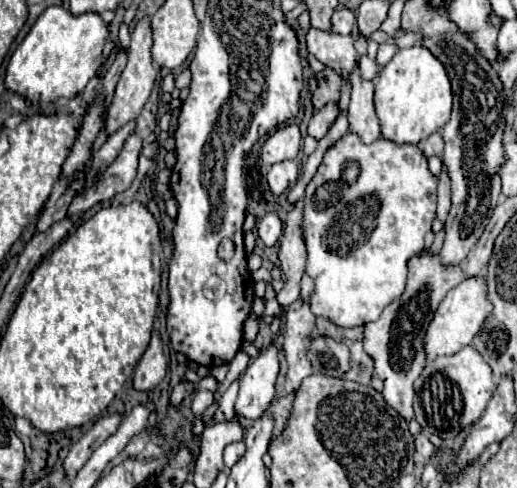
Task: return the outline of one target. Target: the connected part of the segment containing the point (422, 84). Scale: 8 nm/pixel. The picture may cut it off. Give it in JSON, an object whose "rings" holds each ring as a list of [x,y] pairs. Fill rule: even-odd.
{"rings":[[[423,45],[397,51],[375,83],[375,111],[381,121],[381,133],[395,143],[419,143],[439,131],[451,115],[451,105],[449,75],[443,63]]]}

